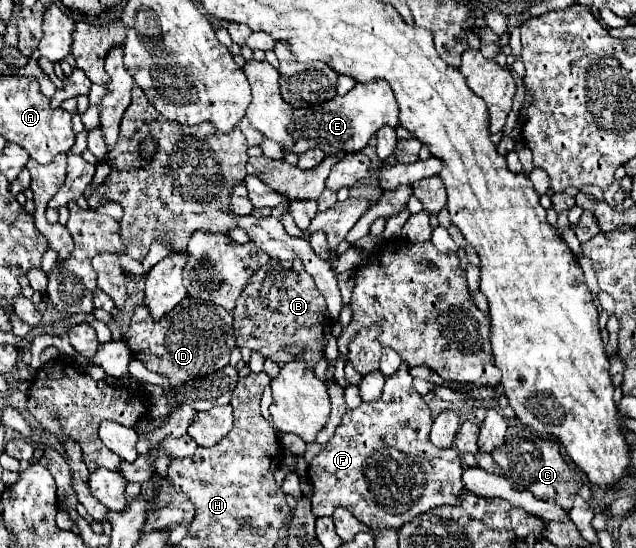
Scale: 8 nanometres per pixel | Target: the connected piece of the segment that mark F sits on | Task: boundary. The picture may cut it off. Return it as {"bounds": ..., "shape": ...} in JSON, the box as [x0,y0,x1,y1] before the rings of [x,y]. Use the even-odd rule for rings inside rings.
{"bounds":[308,362,464,530],"shape":[[[402,362],[398,372],[386,380],[378,402],[362,402],[358,408],[346,408],[334,436],[308,466],[308,478],[314,490],[310,498],[314,516],[332,516],[336,506],[344,506],[372,530],[400,528],[430,508],[458,502],[458,494],[464,490],[460,456],[454,448],[436,448],[430,442],[432,412],[414,390],[412,380],[406,362]]]}

